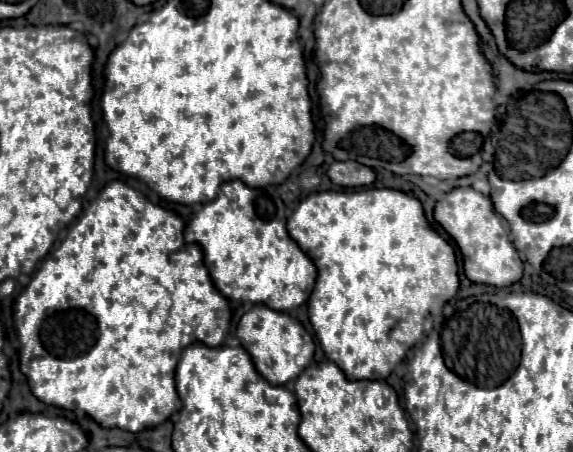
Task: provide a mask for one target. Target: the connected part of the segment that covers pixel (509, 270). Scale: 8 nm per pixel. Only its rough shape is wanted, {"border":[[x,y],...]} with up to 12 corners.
{"border":[[454,188],[434,222],[456,242],[470,282],[522,278],[492,200]]}

